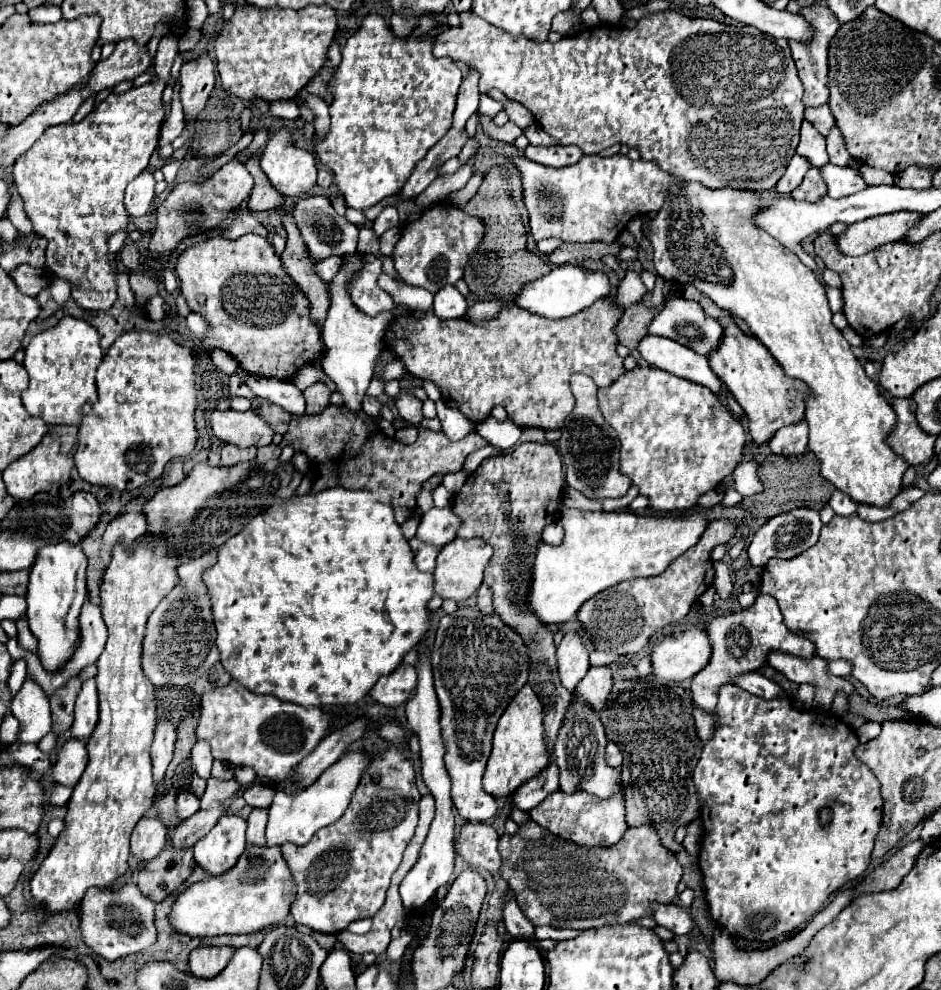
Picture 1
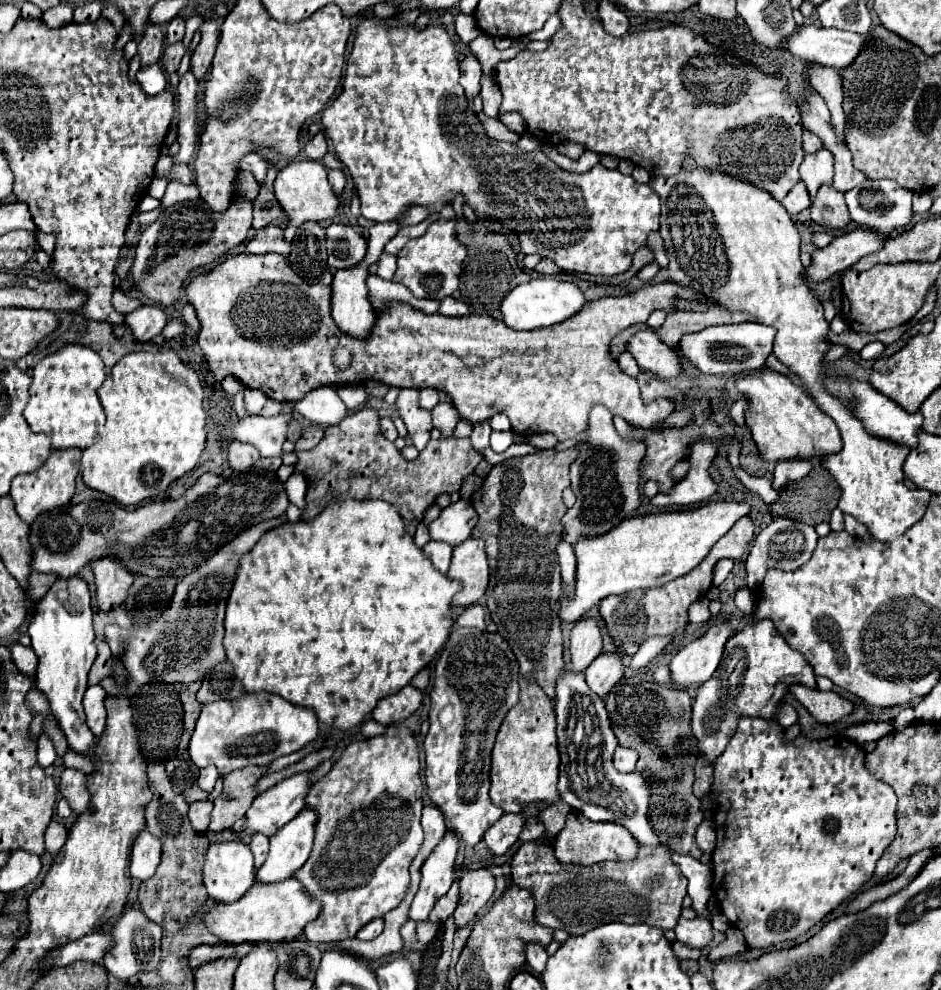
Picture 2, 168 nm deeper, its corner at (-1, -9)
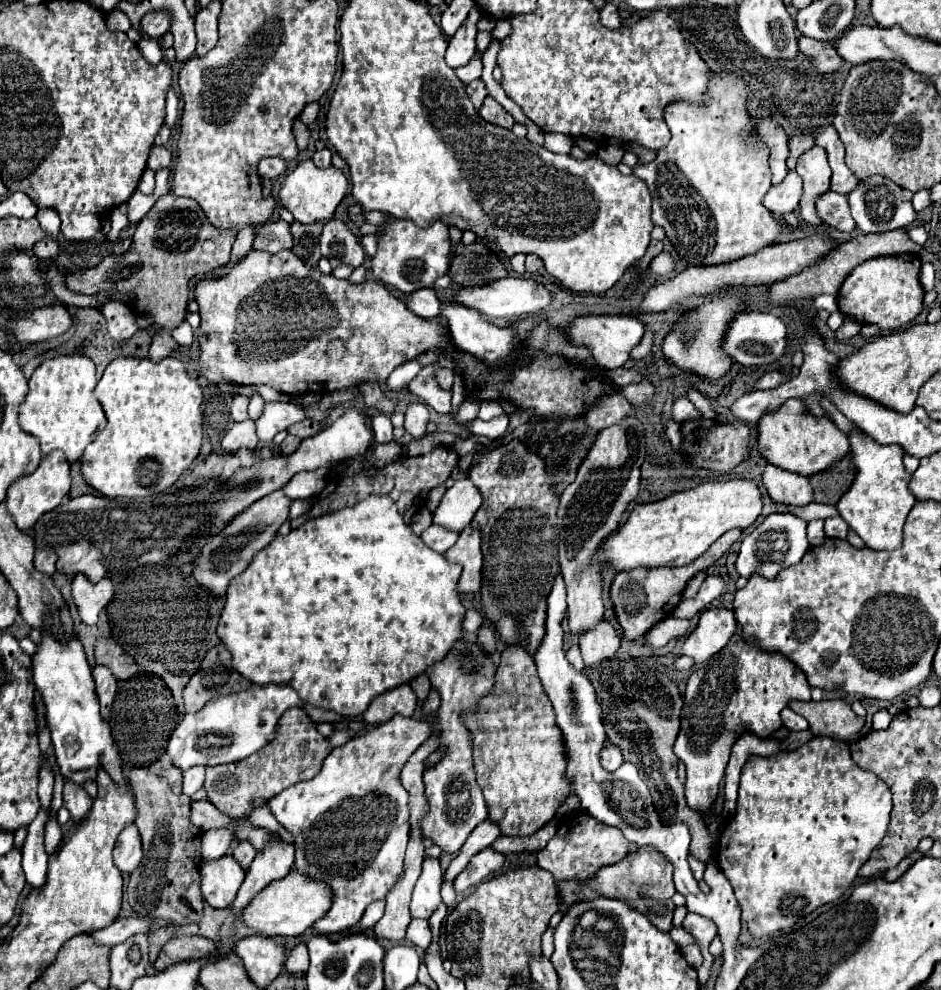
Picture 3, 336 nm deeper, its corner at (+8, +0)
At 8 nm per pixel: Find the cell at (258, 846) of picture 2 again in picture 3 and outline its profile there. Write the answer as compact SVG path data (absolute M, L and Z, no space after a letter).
M240 841L238 845L236 845L236 849L234 849L234 859L240 863L240 867L244 869L244 871L248 871L250 869L250 863L254 861L254 855L256 855L256 849L248 843L248 841Z

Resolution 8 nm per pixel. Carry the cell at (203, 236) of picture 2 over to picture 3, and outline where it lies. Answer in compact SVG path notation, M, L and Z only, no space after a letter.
M168 193L162 195L136 225L132 245L124 255L112 255L98 267L70 273L66 285L70 291L86 295L114 289L128 297L134 313L148 315L160 329L172 331L186 319L190 283L196 277L204 279L206 273L228 265L234 237L232 231L212 227L194 199Z

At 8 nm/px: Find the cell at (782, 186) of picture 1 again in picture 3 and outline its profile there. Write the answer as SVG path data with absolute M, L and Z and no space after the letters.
M790 171L782 183L770 187L762 203L766 209L770 209L772 215L782 215L794 211L800 203L800 197L802 197L802 179L798 177L798 173Z

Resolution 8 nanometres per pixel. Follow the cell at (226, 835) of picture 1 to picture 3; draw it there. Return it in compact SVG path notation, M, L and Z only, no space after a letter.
M230 855L202 865L200 875L202 875L202 895L206 903L212 905L214 909L230 907L244 881L244 869Z

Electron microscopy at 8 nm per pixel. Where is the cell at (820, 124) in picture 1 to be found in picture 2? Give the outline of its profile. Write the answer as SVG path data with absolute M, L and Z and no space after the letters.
M805 130L803 132L803 150L805 152L817 152L821 148L823 148L823 140L819 136L815 136L815 134L811 134L809 130Z

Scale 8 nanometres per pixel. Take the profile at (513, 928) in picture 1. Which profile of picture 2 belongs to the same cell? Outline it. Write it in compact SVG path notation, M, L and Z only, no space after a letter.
M527 944L525 946L525 954L527 954L527 964L531 966L531 970L535 972L535 974L541 974L543 970L545 970L545 962L547 962L547 952L545 952L545 948L543 946L539 946L539 944Z

